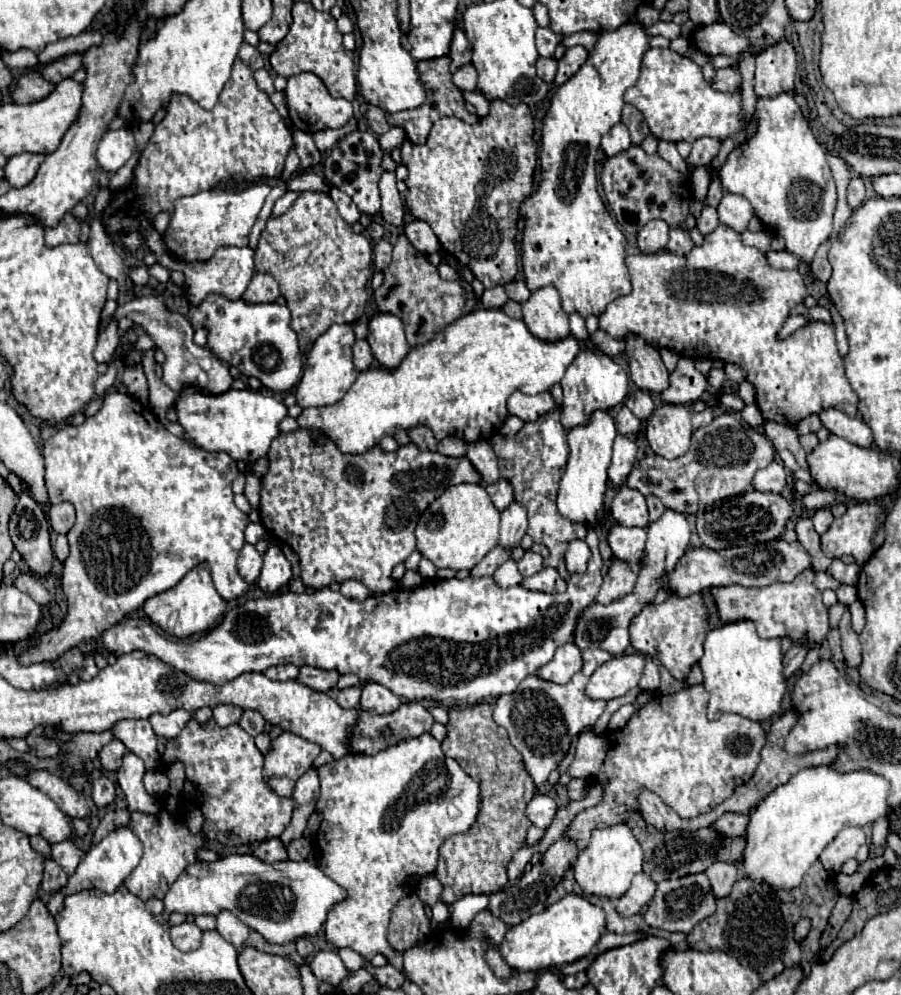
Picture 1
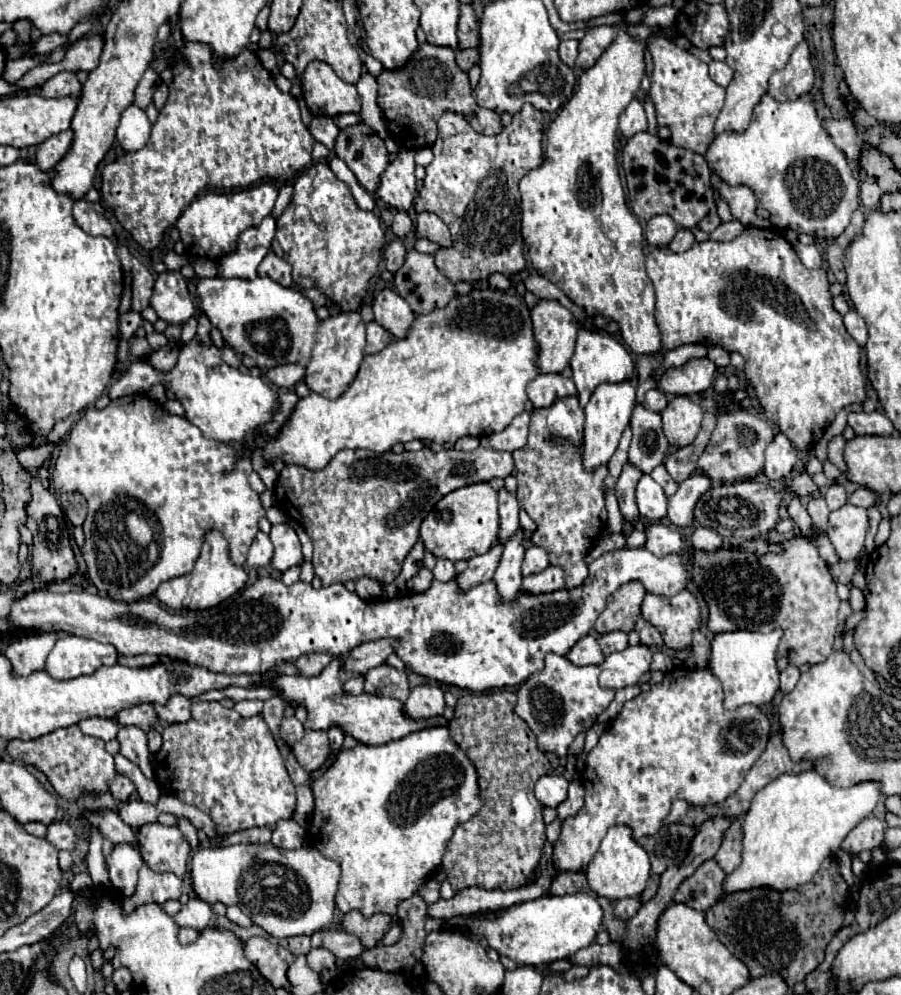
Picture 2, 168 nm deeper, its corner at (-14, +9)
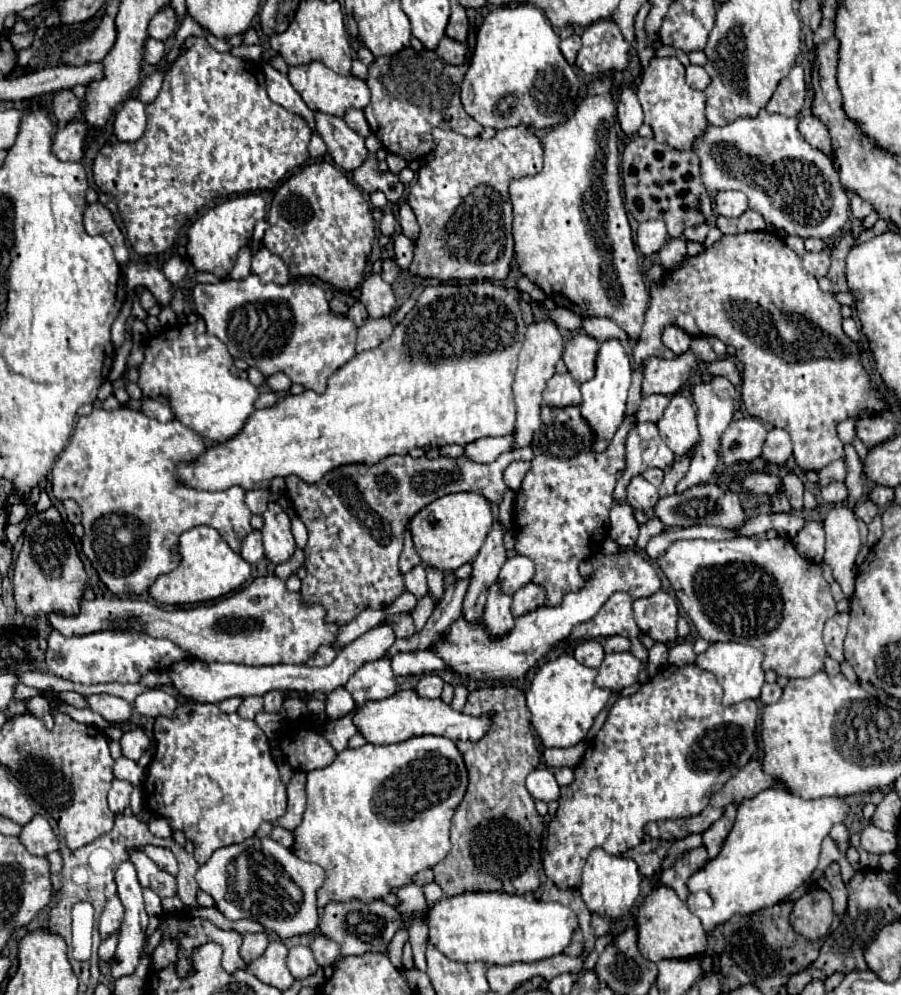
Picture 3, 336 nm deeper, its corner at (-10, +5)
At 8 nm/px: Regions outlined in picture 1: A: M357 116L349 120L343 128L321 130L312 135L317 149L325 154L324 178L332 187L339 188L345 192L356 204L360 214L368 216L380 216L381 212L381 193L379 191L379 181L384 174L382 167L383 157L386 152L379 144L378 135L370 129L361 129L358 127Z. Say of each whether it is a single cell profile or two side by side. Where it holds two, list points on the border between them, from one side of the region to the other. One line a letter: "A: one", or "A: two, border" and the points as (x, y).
A: two, border (358, 128), (347, 133), (325, 154)

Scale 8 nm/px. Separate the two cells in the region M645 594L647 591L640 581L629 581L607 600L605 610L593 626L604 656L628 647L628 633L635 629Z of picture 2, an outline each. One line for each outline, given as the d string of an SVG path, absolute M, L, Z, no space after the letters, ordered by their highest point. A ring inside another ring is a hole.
M629 581L612 593L605 610L593 626L593 633L601 636L613 631L630 633L635 629L637 618L641 614L642 603L647 594L640 581Z
M613 631L598 636L598 643L604 656L613 652L623 651L628 647L628 634L623 631Z

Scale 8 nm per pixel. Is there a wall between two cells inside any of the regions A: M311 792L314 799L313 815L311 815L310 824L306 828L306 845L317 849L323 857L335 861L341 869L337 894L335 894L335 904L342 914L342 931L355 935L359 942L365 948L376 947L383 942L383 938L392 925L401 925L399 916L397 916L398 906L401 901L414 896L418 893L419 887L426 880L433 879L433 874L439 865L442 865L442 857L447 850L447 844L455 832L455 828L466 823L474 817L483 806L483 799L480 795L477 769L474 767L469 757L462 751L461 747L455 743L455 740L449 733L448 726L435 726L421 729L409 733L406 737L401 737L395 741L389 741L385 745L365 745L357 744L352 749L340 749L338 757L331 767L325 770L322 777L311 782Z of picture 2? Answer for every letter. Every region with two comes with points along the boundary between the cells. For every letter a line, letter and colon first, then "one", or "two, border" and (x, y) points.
A: two, border (341, 913), (357, 909), (365, 916), (380, 911), (389, 915), (395, 914)

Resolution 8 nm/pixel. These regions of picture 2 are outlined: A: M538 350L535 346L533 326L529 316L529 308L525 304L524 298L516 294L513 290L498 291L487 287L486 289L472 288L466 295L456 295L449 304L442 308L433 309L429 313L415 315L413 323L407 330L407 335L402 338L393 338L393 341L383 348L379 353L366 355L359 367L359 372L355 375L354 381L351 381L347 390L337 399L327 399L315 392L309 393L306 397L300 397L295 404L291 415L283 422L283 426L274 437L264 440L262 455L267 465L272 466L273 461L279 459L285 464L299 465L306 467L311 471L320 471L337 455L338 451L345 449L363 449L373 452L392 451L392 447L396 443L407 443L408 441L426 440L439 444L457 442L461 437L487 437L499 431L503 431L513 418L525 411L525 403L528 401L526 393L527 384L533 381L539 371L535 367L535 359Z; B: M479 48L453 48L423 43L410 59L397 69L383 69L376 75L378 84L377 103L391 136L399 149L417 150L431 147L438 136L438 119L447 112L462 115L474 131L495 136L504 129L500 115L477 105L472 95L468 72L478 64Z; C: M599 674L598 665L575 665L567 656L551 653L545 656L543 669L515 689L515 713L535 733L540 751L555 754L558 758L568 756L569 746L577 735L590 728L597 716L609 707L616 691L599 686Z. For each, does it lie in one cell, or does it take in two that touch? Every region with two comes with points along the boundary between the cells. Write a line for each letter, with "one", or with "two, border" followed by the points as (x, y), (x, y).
A: one
B: two, border (455, 50), (456, 64), (467, 72)
C: one

